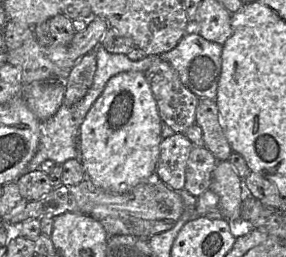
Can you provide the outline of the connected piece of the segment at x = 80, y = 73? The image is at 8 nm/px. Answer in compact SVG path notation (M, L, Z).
M90 51L74 65L66 80L63 104L72 106L80 101L93 83L96 71L96 54Z

